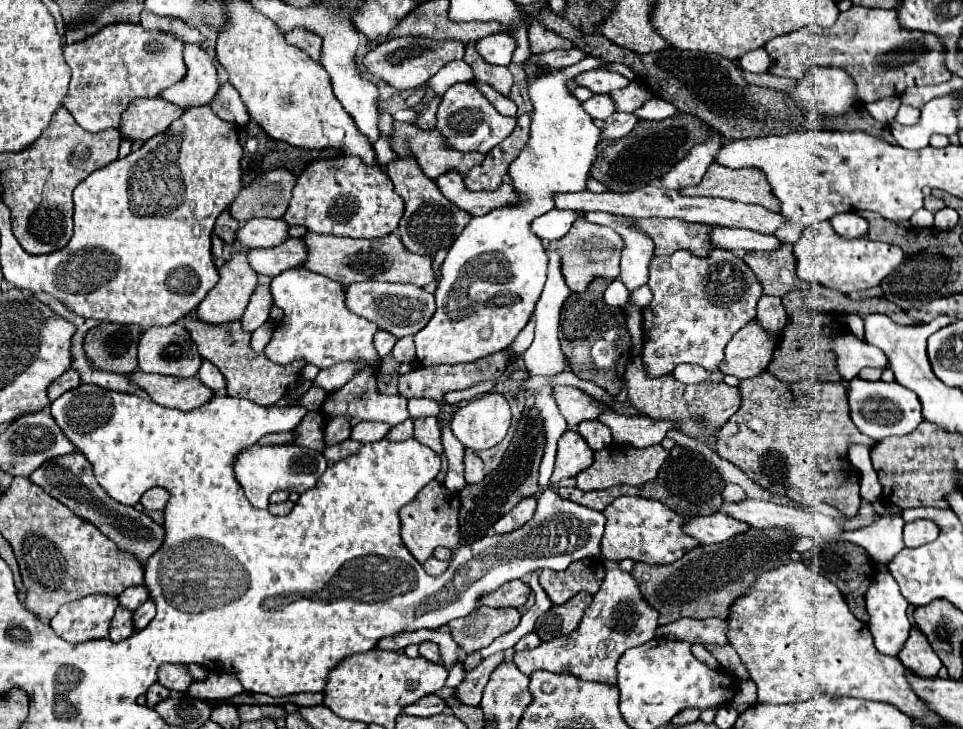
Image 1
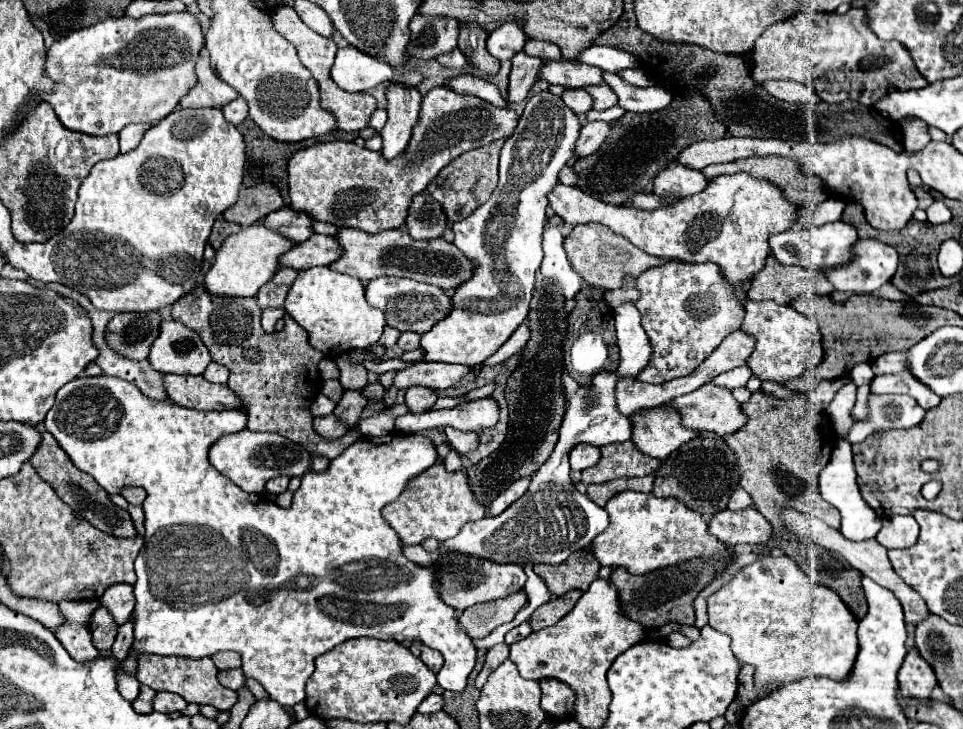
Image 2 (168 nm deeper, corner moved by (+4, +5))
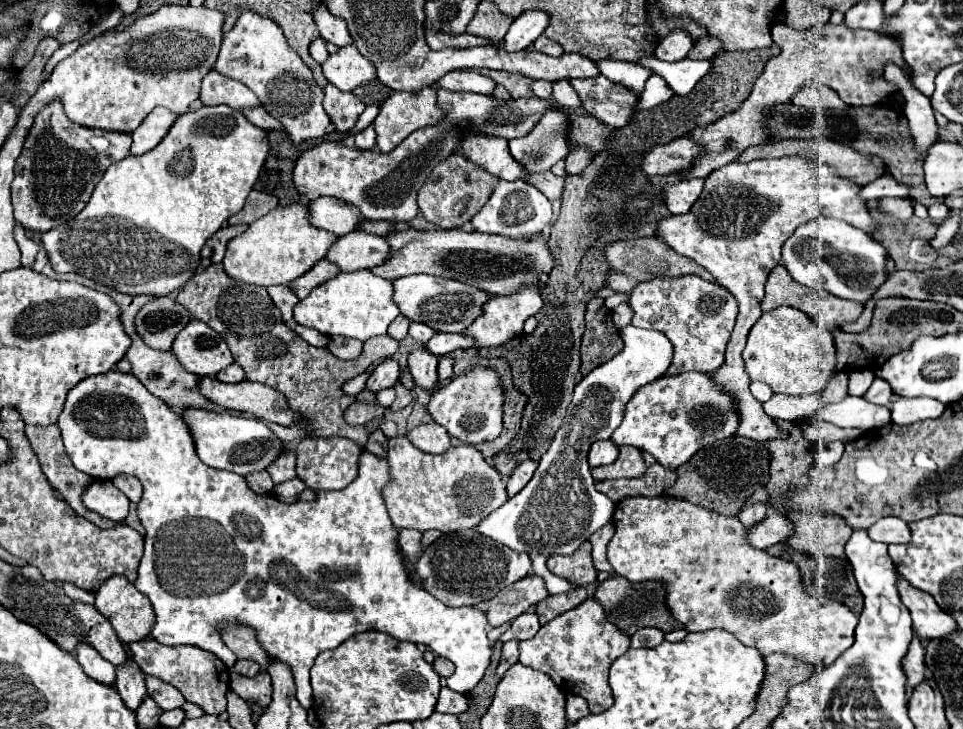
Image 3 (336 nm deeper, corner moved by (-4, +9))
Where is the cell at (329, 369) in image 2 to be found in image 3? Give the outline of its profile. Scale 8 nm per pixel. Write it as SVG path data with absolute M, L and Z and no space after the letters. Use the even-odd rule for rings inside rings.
M387 359L387 361L381 361L377 365L377 369L373 371L373 375L367 379L365 387L371 393L377 393L381 389L393 387L397 381L399 381L399 365L397 365L395 359Z

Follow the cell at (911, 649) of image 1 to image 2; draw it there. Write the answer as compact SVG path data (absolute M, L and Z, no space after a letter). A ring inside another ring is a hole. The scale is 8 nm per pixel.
M911 649L899 669L899 695L903 699L929 701L931 691L937 685L933 669L923 661L917 649Z

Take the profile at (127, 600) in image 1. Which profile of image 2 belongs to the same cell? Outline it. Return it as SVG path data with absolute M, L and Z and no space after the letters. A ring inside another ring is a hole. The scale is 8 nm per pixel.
M115 583L111 585L101 597L99 605L103 605L111 617L115 619L117 625L123 625L131 621L133 617L133 607L135 607L135 597L133 597L133 587L127 583Z

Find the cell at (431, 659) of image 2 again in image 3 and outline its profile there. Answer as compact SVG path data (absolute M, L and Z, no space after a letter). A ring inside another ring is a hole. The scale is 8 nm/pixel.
M437 657L437 659L433 661L433 669L435 669L441 677L449 677L449 675L453 673L455 665L453 665L449 659L445 659L445 657Z

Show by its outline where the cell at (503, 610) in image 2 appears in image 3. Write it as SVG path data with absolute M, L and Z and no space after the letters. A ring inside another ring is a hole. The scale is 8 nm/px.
M527 575L525 579L509 585L499 591L493 599L487 601L487 621L491 627L499 627L507 621L513 621L521 613L525 613L531 605L537 605L547 597L547 589L541 577Z

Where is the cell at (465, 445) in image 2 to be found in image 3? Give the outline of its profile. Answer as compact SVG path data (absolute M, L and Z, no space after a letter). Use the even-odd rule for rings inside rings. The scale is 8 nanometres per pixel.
M475 367L461 377L453 377L447 385L433 391L429 413L435 423L443 425L447 433L465 445L479 445L491 441L501 433L501 385L499 375L485 367Z

